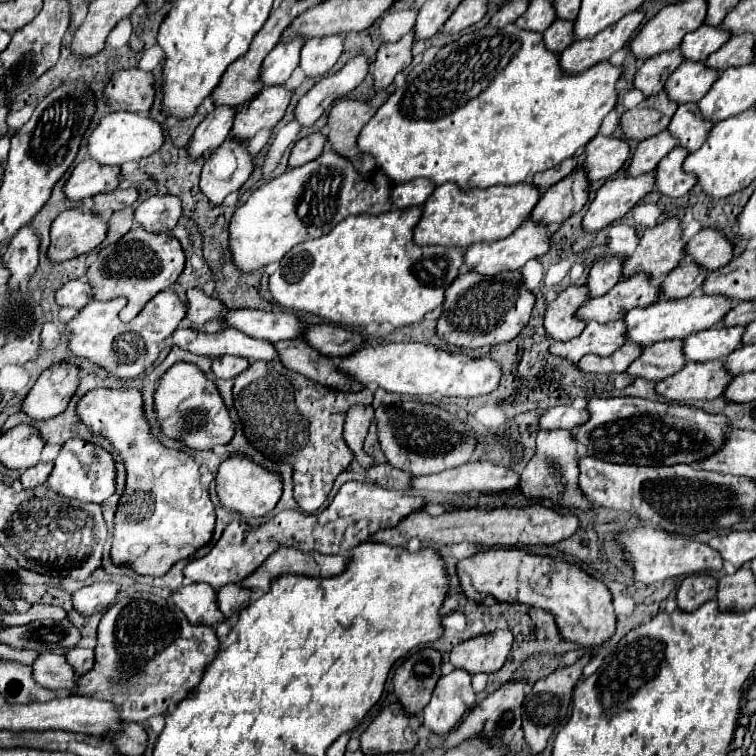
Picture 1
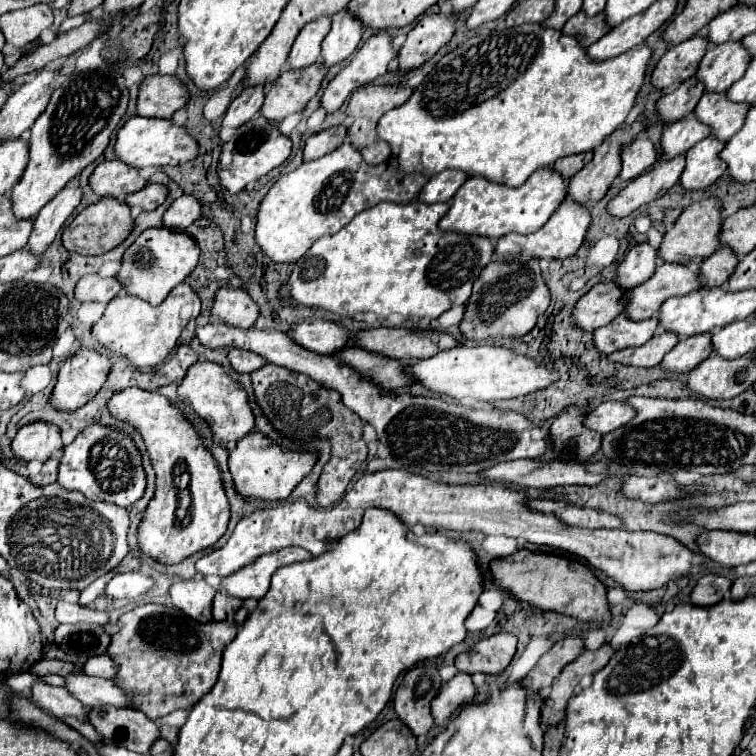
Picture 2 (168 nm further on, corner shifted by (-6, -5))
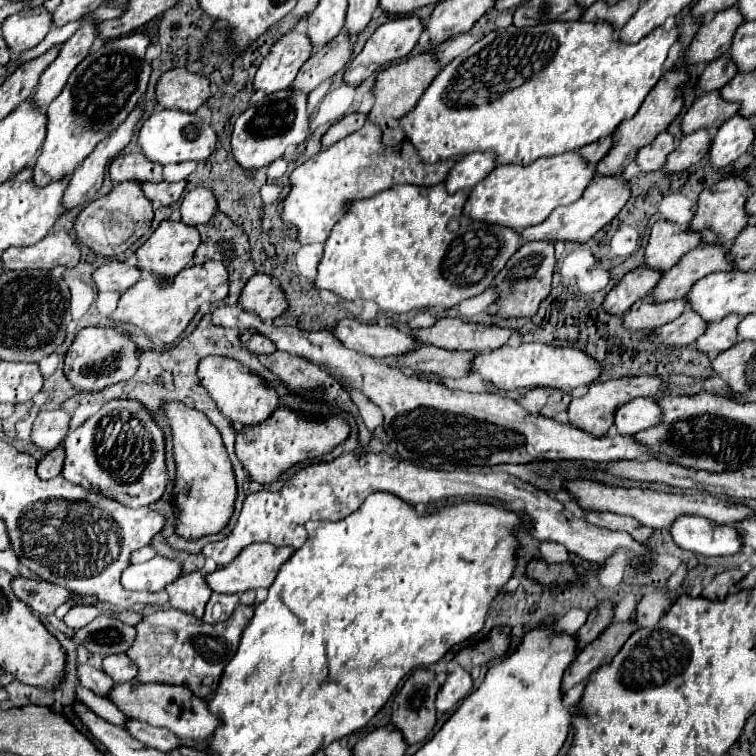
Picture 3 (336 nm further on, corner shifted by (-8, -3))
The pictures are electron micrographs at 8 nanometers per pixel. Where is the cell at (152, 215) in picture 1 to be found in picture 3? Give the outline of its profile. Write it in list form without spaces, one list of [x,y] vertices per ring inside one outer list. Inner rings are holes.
[[[195,187],[193,191],[189,191],[183,197],[181,203],[181,221],[187,225],[199,225],[211,219],[211,215],[215,213],[217,203],[215,197],[209,189],[205,187]]]

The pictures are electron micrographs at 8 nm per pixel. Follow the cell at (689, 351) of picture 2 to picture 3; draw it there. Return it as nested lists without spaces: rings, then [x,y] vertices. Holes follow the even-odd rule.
[[[729,315],[713,325],[707,325],[705,333],[695,341],[695,349],[701,353],[707,353],[709,357],[715,357],[721,351],[733,347],[739,341],[737,333],[735,333],[737,323],[739,323],[739,317]]]

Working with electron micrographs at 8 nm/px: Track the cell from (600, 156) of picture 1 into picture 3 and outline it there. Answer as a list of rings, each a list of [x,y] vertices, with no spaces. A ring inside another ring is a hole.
[[[659,133],[649,145],[639,149],[635,161],[641,167],[641,171],[657,171],[663,167],[667,155],[675,149],[675,141],[669,133]]]

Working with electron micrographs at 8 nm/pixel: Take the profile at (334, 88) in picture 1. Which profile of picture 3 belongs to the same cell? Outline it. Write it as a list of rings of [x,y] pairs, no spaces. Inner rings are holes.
[[[415,15],[391,19],[391,21],[383,23],[383,25],[379,25],[379,27],[375,29],[375,33],[367,39],[363,51],[361,51],[361,53],[351,61],[351,65],[347,67],[347,71],[345,71],[345,75],[343,75],[343,81],[345,81],[347,85],[351,85],[351,87],[359,87],[359,85],[363,83],[363,79],[367,79],[367,77],[369,77],[371,73],[375,73],[379,67],[403,59],[403,57],[415,47],[415,43],[417,43],[417,39],[419,39],[421,33],[423,33],[423,23],[421,23]]]

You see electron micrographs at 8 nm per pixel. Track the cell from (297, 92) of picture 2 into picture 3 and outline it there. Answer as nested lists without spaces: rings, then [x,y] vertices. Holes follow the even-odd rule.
[[[339,33],[331,43],[327,43],[313,57],[309,57],[309,61],[305,61],[291,87],[309,95],[325,79],[333,77],[337,71],[345,67],[345,63],[351,57],[351,49],[353,45],[349,43],[349,37],[345,37],[345,33]]]

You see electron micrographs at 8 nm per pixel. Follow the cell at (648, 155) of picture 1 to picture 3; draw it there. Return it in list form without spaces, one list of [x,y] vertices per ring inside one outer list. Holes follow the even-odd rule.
[[[719,91],[703,93],[689,111],[681,119],[681,133],[689,135],[697,129],[707,129],[709,133],[715,133],[727,119],[731,119],[737,113],[737,105],[729,105],[719,97]]]

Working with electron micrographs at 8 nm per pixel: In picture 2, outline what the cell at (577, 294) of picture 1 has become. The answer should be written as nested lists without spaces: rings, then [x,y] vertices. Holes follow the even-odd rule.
[[[615,281],[597,283],[587,295],[583,295],[573,311],[575,325],[585,331],[595,331],[611,323],[623,313],[627,305],[627,289],[619,287]]]

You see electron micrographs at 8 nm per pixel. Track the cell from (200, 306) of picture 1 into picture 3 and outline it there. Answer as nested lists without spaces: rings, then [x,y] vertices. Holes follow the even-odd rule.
[[[263,273],[253,275],[245,283],[238,305],[244,310],[257,313],[263,321],[275,319],[287,307],[281,289],[271,283],[269,275]]]

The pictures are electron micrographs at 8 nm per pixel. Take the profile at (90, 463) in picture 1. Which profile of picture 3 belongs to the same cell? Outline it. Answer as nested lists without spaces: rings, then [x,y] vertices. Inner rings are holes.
[[[109,401],[63,443],[63,477],[69,483],[107,493],[121,505],[145,507],[155,503],[167,485],[163,431],[137,401]]]

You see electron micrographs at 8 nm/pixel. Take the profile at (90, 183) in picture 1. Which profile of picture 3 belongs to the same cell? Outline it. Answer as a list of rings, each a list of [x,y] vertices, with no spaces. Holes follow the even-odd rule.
[[[139,151],[127,153],[123,157],[115,157],[109,165],[109,175],[113,183],[159,183],[161,181],[161,165],[147,161]]]

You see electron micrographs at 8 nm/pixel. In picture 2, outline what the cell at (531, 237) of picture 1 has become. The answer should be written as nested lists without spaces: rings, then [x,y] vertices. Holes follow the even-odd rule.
[[[565,199],[559,209],[551,215],[551,219],[535,233],[527,233],[527,235],[519,235],[519,233],[509,233],[505,237],[501,237],[495,243],[495,255],[499,259],[505,257],[507,259],[519,259],[521,263],[525,263],[531,257],[553,257],[553,259],[563,259],[563,257],[571,257],[577,253],[577,249],[581,247],[585,233],[591,225],[591,211],[587,205],[579,205],[573,199]]]

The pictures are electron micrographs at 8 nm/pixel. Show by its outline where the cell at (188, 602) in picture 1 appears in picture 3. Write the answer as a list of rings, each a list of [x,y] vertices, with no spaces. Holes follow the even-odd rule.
[[[189,573],[189,575],[181,575],[179,579],[175,579],[173,583],[169,583],[165,587],[167,595],[169,595],[169,603],[175,609],[181,609],[185,613],[195,615],[197,619],[203,617],[203,609],[205,603],[211,597],[211,589],[207,585],[205,575],[201,573]]]

